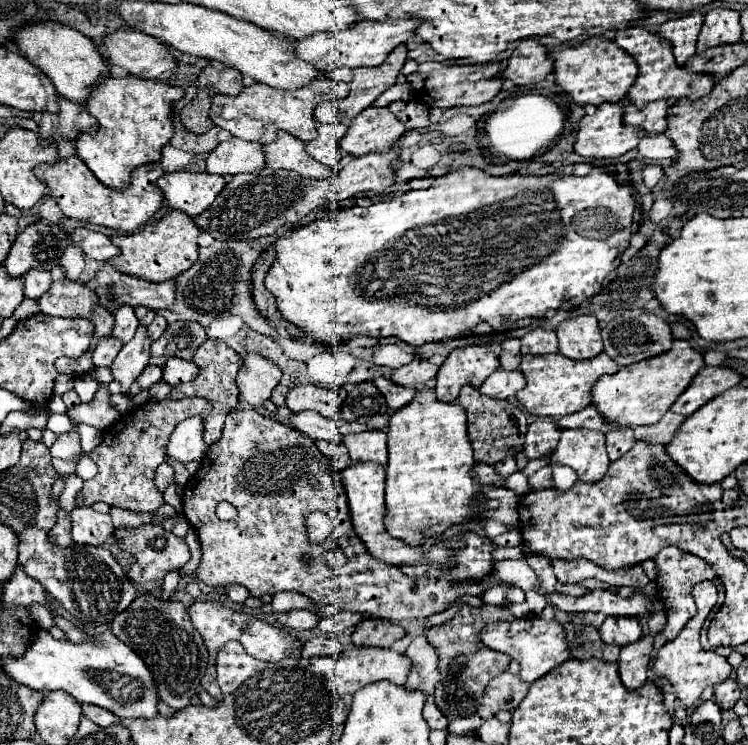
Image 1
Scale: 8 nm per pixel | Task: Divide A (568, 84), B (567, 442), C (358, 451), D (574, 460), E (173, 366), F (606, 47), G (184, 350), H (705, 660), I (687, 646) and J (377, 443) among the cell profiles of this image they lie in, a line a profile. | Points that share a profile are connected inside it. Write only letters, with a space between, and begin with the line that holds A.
A F
B D
C J
E
G
H I

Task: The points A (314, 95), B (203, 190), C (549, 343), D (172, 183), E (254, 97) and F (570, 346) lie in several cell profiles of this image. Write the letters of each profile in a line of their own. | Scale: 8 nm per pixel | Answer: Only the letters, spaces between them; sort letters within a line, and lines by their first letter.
A E
B D
C
F

